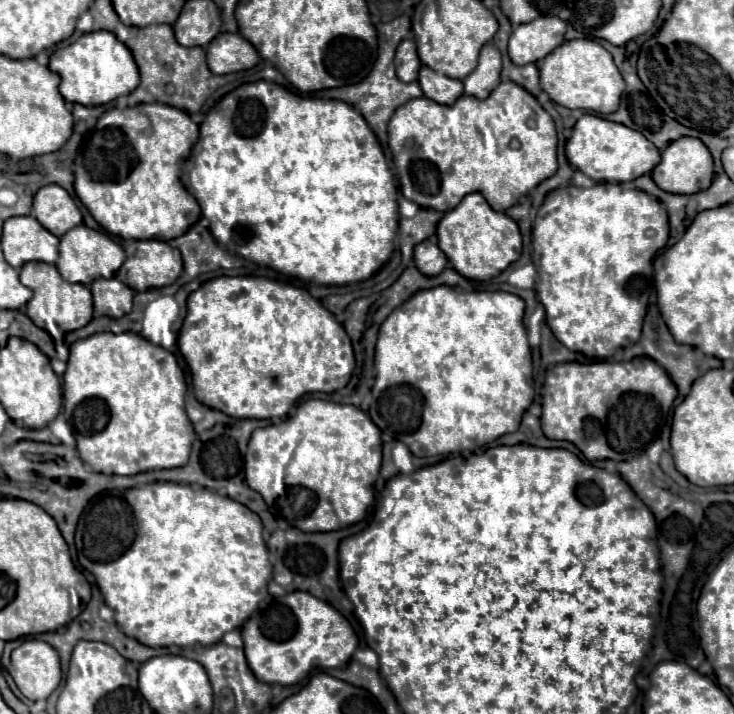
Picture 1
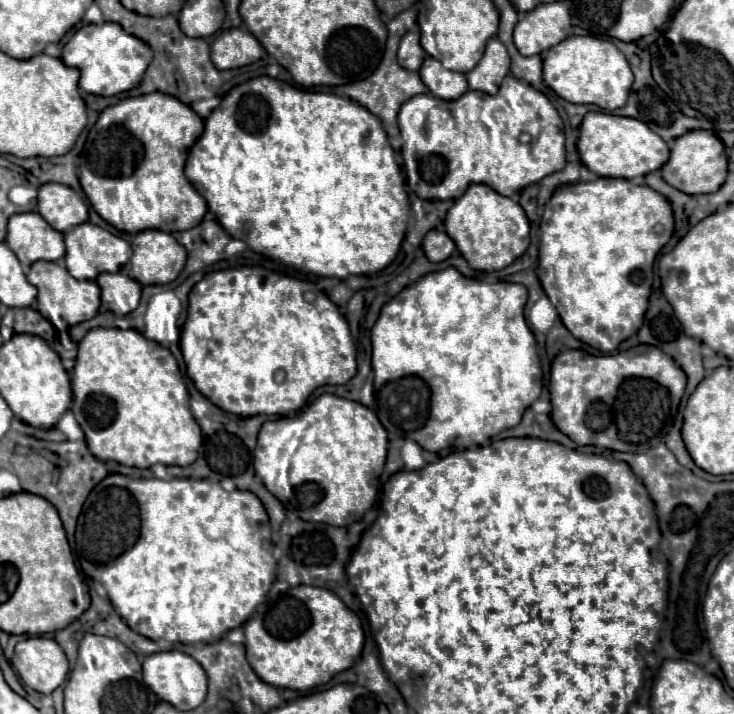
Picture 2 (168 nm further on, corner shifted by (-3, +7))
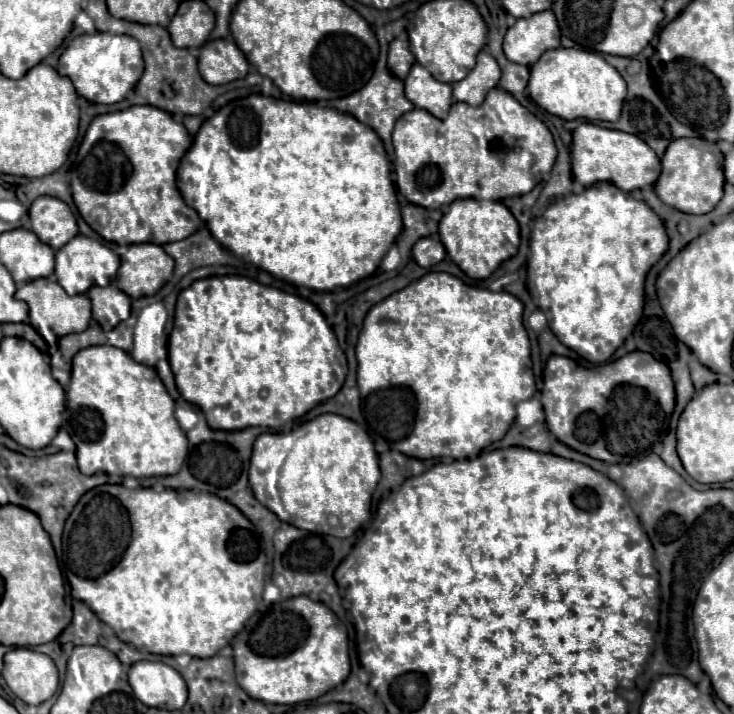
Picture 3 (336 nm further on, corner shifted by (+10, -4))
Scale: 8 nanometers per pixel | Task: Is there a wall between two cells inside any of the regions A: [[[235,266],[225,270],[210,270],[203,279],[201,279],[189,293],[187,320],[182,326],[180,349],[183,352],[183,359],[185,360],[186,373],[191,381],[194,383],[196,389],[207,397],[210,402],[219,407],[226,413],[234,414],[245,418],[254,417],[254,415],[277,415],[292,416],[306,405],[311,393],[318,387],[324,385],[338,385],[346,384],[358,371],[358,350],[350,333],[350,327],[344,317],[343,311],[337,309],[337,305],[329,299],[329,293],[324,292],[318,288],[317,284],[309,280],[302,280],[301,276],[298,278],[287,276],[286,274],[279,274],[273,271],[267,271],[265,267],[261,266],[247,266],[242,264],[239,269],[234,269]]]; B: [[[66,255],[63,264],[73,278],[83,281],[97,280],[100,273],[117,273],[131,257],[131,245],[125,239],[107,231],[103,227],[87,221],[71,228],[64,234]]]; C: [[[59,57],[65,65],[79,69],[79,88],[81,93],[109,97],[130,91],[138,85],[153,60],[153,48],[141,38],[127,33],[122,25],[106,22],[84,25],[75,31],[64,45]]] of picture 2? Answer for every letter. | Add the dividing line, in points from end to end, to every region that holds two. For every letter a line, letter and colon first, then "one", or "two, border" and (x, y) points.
A: one
B: one
C: one

